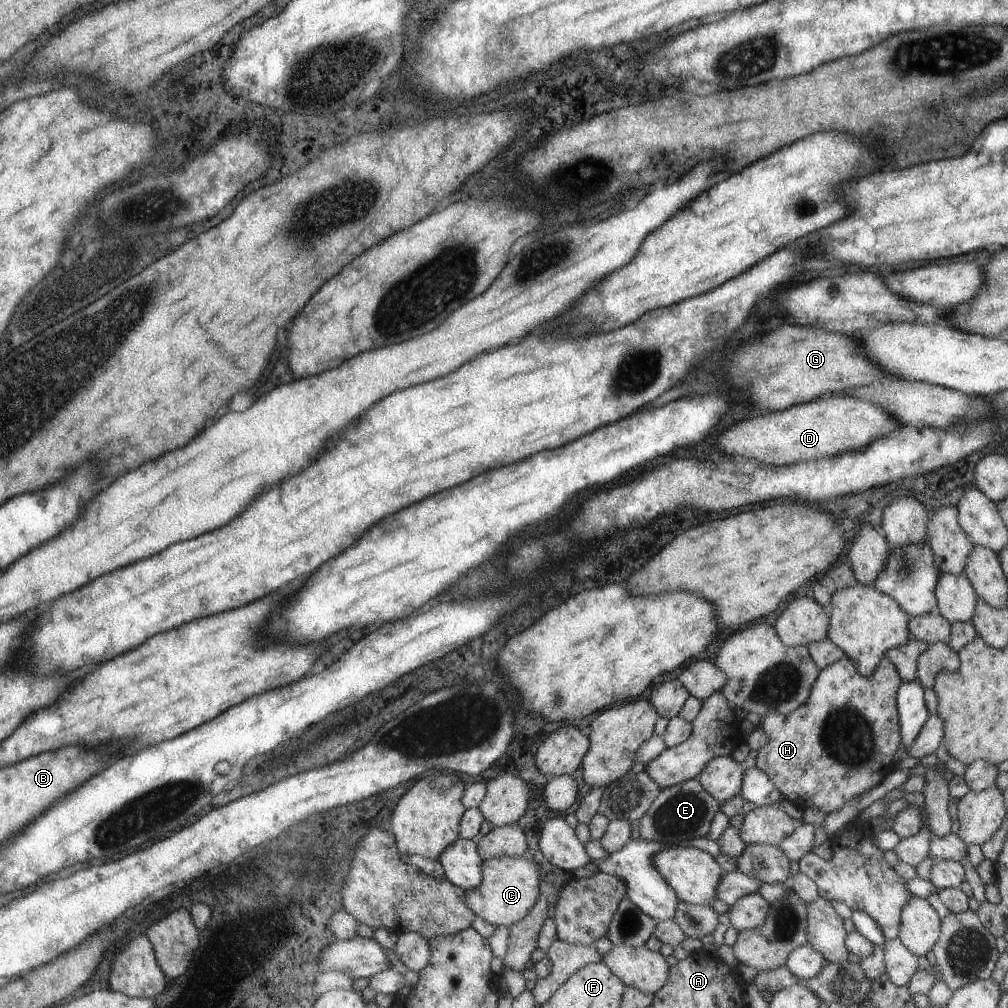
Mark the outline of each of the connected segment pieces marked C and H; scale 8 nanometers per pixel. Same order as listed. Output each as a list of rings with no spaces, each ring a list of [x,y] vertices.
[[[527,854],[515,857],[501,856],[489,858],[483,863],[481,886],[466,891],[466,904],[470,906],[474,917],[481,918],[495,927],[509,927],[530,912],[539,894],[539,876],[537,868],[527,862],[530,858]]]
[[[884,656],[878,664],[878,668],[871,676],[863,677],[853,665],[851,660],[843,658],[837,663],[833,663],[830,667],[823,668],[819,674],[818,679],[815,680],[814,686],[811,688],[810,697],[795,711],[783,716],[782,713],[769,714],[760,718],[758,727],[760,727],[765,734],[767,734],[767,742],[757,750],[757,760],[755,767],[761,770],[773,782],[777,790],[789,800],[797,810],[805,810],[805,808],[819,808],[823,814],[831,814],[835,810],[839,810],[845,802],[857,798],[859,794],[863,794],[867,788],[873,788],[875,784],[879,784],[889,772],[897,769],[893,755],[901,740],[901,730],[899,729],[898,710],[897,710],[897,694],[898,688],[901,686],[902,680],[898,676],[898,670],[895,666]]]

